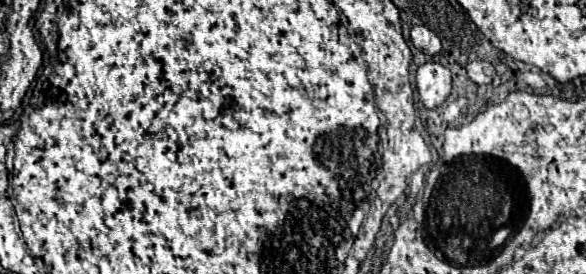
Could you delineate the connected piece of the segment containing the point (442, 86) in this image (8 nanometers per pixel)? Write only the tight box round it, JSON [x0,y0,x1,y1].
[416,63,452,107]

